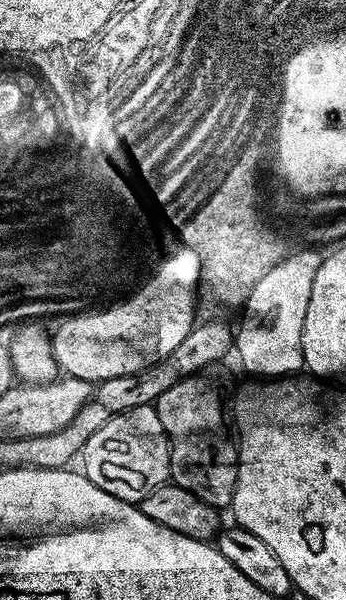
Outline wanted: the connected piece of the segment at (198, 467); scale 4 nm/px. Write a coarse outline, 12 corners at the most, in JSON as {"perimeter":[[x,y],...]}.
{"perimeter":[[196,374],[154,405],[171,480],[223,510],[239,446],[227,384]]}

